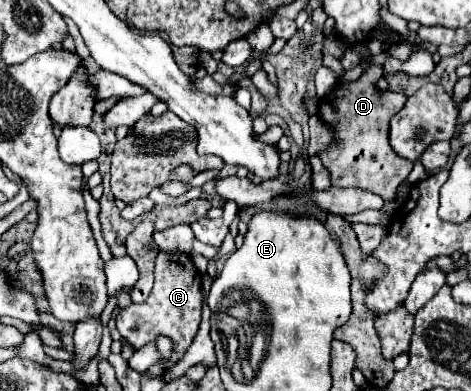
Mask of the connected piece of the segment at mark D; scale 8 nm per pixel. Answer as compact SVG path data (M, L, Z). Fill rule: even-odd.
M370 65L358 81L338 83L326 97L320 99L318 115L332 129L332 143L318 153L324 167L330 171L330 181L334 187L358 187L372 191L384 201L394 199L396 187L408 177L414 163L396 155L388 143L390 119L398 113L404 103L404 93L380 91L376 81L382 77L380 65Z

